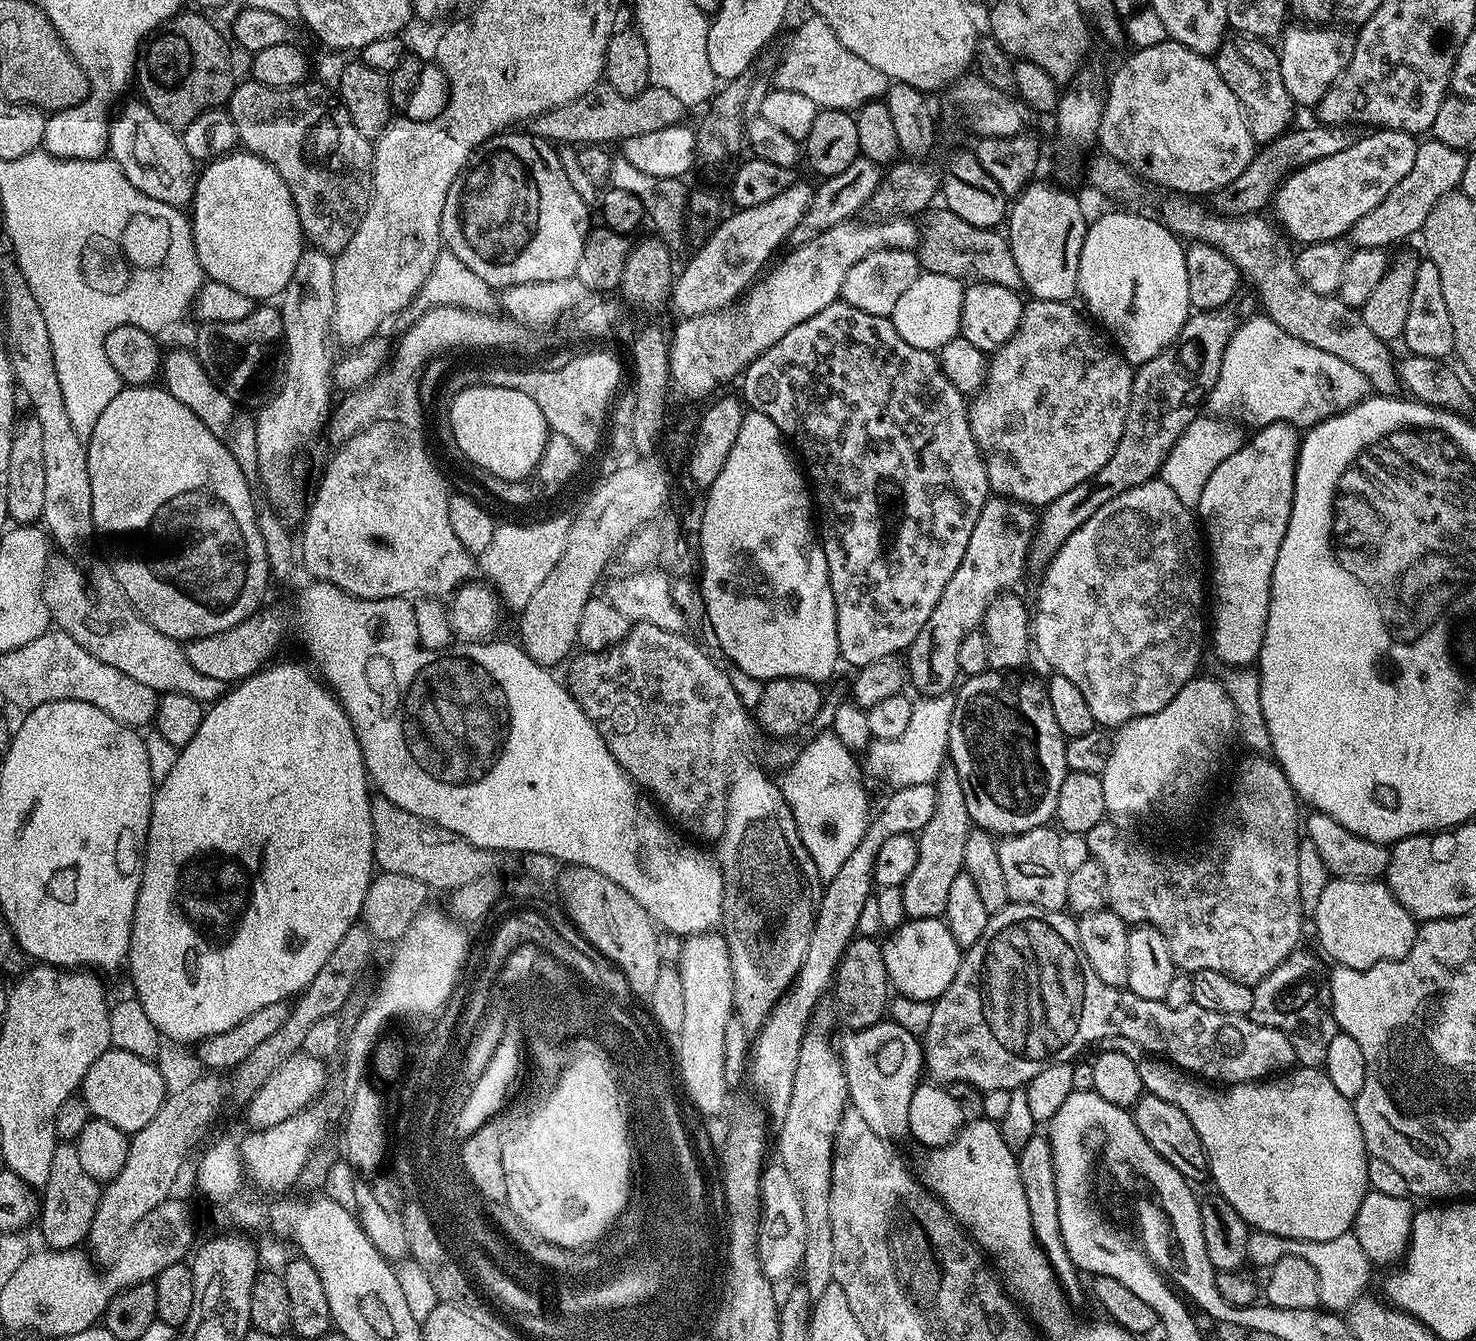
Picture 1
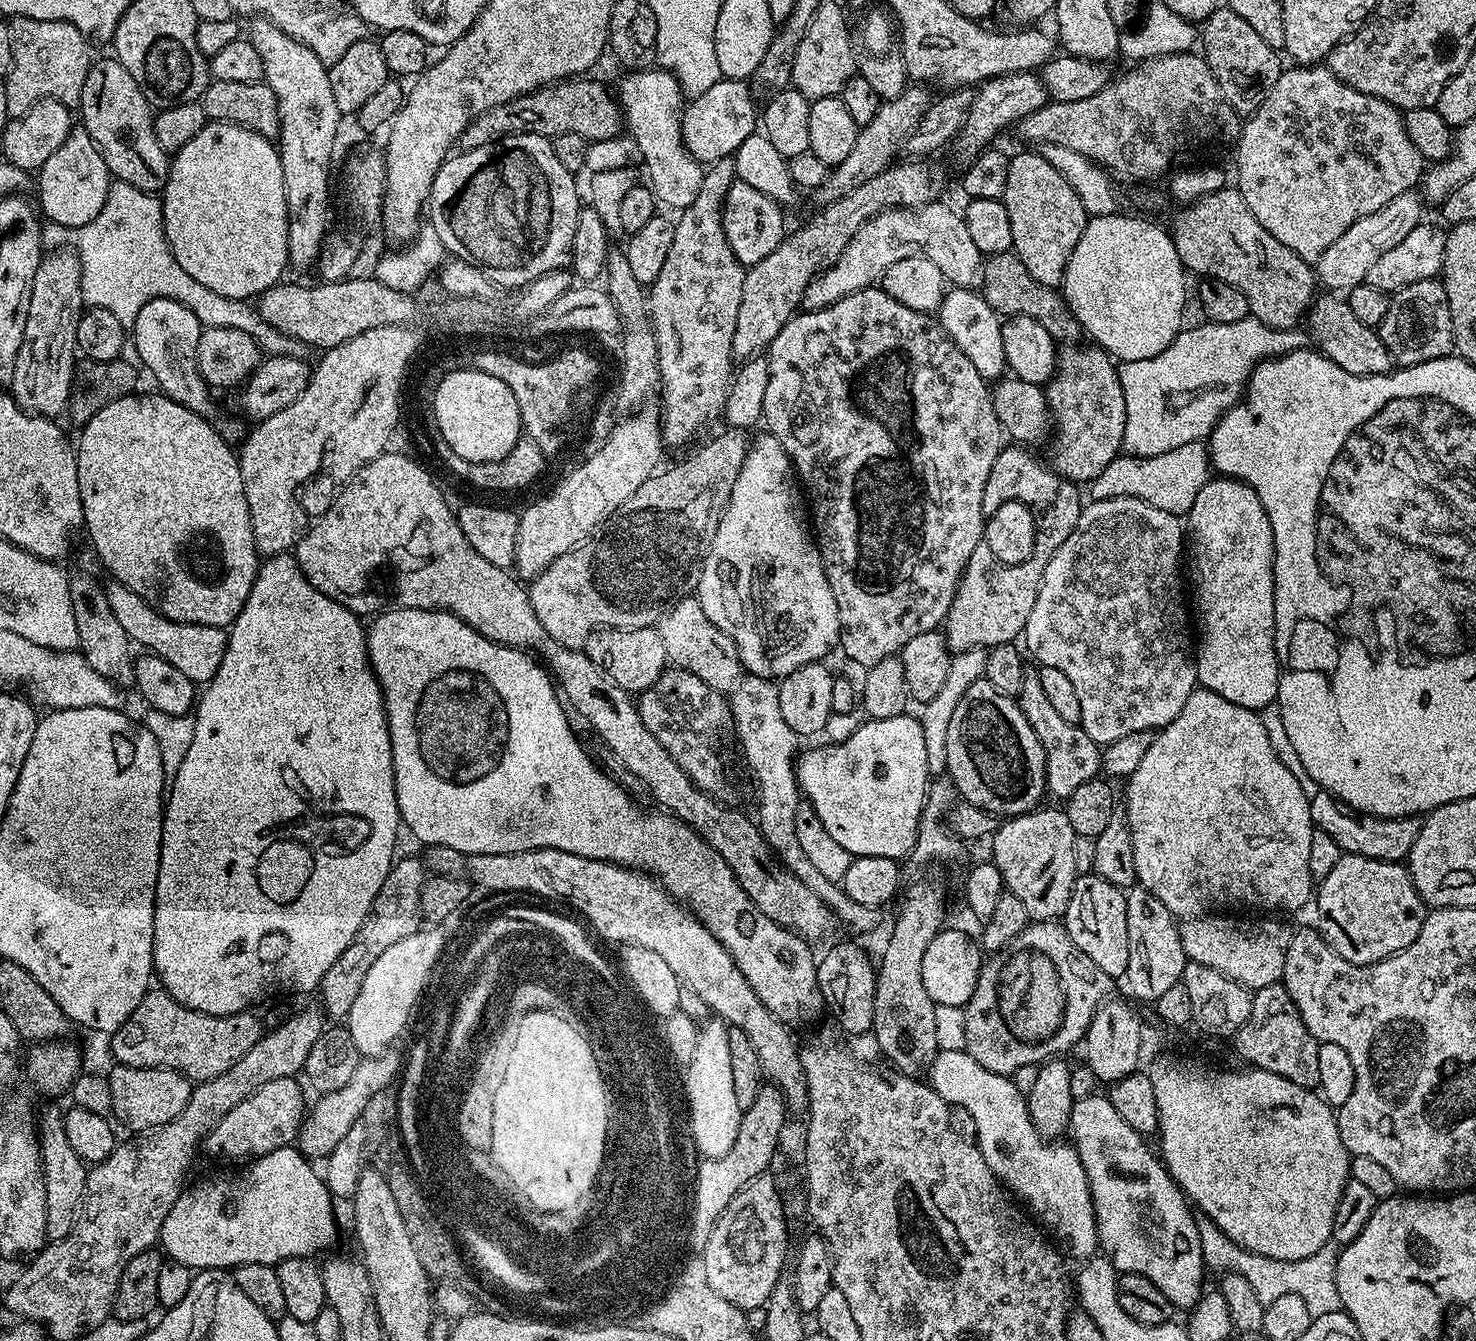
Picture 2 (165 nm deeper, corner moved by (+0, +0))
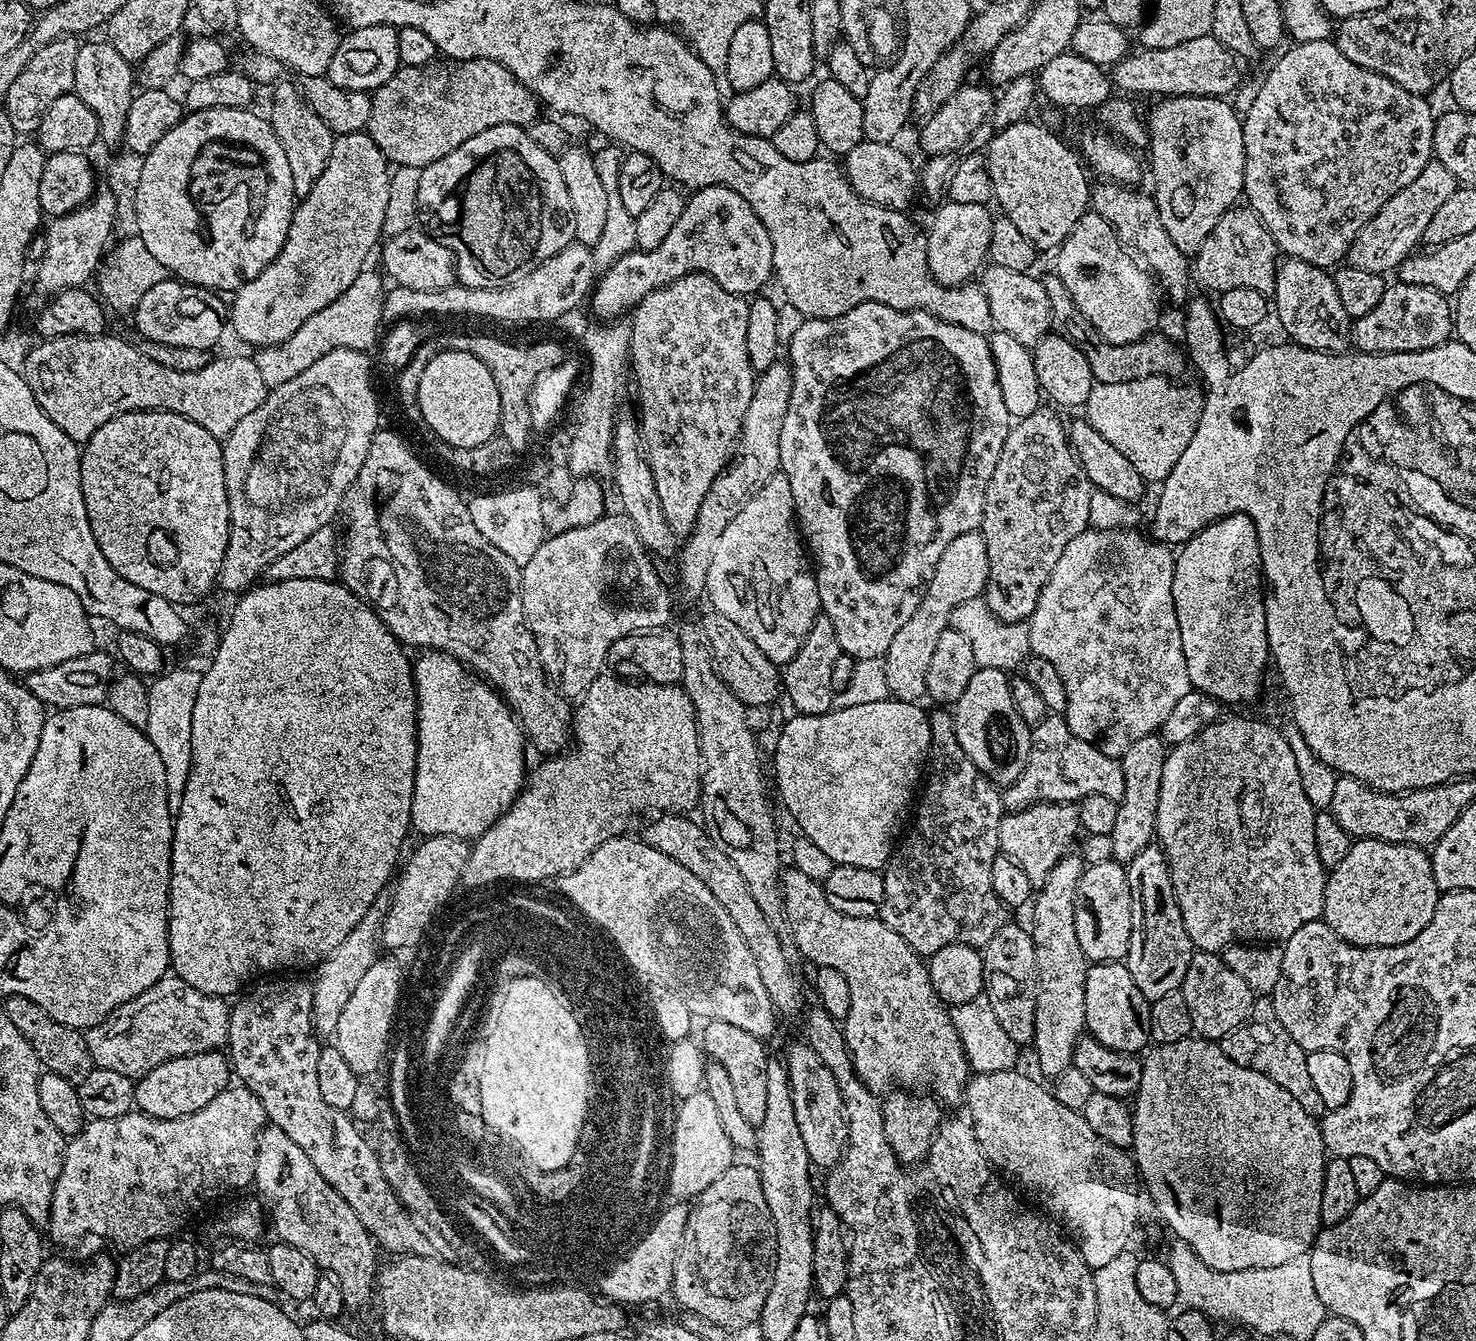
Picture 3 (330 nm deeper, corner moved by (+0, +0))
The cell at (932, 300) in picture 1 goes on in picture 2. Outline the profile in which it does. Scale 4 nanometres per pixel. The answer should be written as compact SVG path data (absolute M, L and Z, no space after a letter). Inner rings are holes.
M949 289L937 309L936 318L945 333L955 345L970 359L981 377L992 382L999 379L1007 369L1005 351L1002 349L1003 323L983 295L975 289Z

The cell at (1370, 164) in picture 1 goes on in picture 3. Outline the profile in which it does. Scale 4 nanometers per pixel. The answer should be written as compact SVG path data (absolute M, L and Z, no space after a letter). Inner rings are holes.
M1331 39L1293 43L1290 48L1292 49L1289 52L1279 53L1281 56L1273 62L1268 77L1261 82L1248 113L1244 112L1242 116L1245 156L1242 196L1244 200L1248 199L1247 207L1260 220L1260 225L1270 233L1277 249L1285 257L1301 260L1315 268L1332 270L1347 257L1348 247L1352 245L1352 240L1360 233L1362 226L1366 226L1366 222L1370 222L1370 218L1374 218L1378 210L1382 210L1382 206L1386 206L1386 202L1390 202L1390 198L1398 194L1398 190L1406 190L1406 186L1410 186L1410 182L1414 182L1414 178L1418 178L1418 174L1422 174L1422 170L1433 159L1432 135L1436 125L1434 111L1432 112L1425 97L1402 90L1402 86L1390 82L1390 78L1350 62L1350 58L1346 58L1346 54L1342 54L1342 50L1338 50Z

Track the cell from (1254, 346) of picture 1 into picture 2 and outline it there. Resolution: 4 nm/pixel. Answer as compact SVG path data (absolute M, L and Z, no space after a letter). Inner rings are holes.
M1249 318L1242 322L1225 324L1201 323L1201 328L1185 327L1154 358L1126 360L1119 365L1122 394L1126 398L1126 430L1124 431L1123 451L1129 456L1152 456L1165 454L1186 443L1207 441L1216 429L1216 423L1224 417L1235 404L1239 404L1252 371L1262 361L1285 356L1301 347L1299 331L1271 328L1262 321Z

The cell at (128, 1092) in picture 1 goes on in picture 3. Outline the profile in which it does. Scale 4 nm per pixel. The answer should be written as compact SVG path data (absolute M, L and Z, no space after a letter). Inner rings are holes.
M223 1051L190 1054L162 1062L162 1066L154 1066L154 1070L139 1077L135 1081L135 1107L145 1116L155 1120L182 1118L186 1114L194 1114L198 1110L202 1110L202 1106L206 1106L206 1102L214 1102L216 1095L223 1088L229 1087L229 1084L230 1060Z

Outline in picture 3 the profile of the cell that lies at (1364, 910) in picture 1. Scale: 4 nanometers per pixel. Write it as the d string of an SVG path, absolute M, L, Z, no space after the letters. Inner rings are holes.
M1356 840L1353 843L1350 854L1346 854L1346 859L1327 873L1324 882L1324 915L1322 919L1325 924L1330 926L1330 930L1334 930L1334 934L1338 934L1338 938L1342 938L1359 948L1398 946L1399 944L1405 944L1414 938L1418 938L1418 934L1422 934L1422 930L1426 930L1430 918L1434 918L1436 903L1439 902L1441 895L1440 887L1434 882L1431 855L1425 849L1415 848L1413 844L1391 844L1390 842L1382 842L1381 840Z

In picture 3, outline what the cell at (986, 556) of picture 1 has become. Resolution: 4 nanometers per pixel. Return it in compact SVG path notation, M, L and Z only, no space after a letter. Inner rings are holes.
M1052 406L1038 407L1029 417L1017 419L1009 427L1008 437L1002 446L1002 454L998 454L998 466L994 466L994 474L990 474L990 482L986 486L984 517L978 529L984 535L986 558L988 559L988 581L984 587L983 600L993 615L1003 623L1018 624L1031 617L1034 606L1038 606L1038 594L1042 594L1042 586L1046 586L1054 566L1058 566L1058 558L1062 558L1062 550L1066 550L1066 546L1070 542L1074 542L1074 538L1078 538L1078 534L1088 531L1090 527L1090 496L1093 487L1086 478L1086 474L1080 469L1080 463L1076 460L1076 455L1072 453L1072 448L1068 445L1066 424L1063 424L1056 417L1055 411L1057 412L1057 409Z

